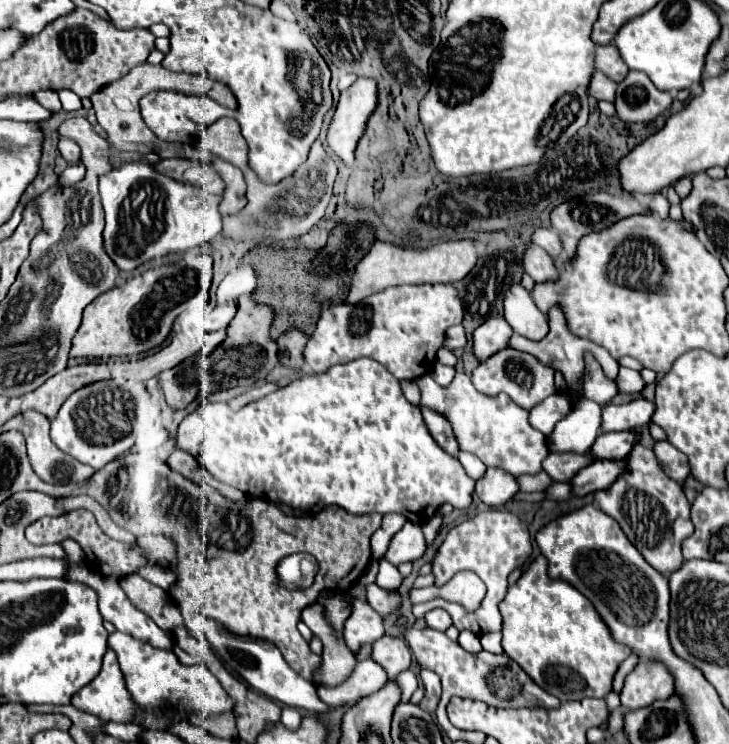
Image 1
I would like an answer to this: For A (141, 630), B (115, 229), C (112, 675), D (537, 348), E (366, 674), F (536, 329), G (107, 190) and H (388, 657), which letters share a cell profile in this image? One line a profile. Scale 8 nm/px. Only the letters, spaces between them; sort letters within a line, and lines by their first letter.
A
B G
C
D
E
F
H

